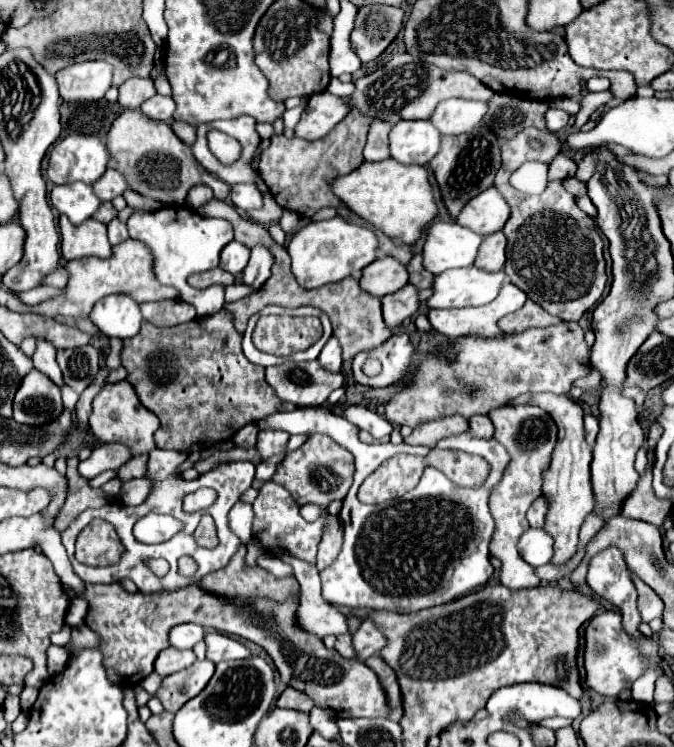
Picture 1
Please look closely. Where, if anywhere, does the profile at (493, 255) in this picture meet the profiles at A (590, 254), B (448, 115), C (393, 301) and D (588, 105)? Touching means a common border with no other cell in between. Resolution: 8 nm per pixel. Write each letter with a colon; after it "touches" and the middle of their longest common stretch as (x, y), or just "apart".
A: touches (505, 248)
B: apart
C: apart
D: apart

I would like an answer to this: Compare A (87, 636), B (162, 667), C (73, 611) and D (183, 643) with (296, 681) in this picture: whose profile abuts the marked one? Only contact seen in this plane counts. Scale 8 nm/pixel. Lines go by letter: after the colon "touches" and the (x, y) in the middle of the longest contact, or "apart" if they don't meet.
A: touches (95, 632)
B: touches (157, 655)
C: touches (89, 606)
D: touches (181, 623)

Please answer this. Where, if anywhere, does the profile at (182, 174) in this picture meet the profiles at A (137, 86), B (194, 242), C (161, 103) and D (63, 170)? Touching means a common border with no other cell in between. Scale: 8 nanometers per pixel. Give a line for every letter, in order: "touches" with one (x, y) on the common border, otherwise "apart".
A: touches (131, 108)
B: touches (175, 205)
C: touches (152, 118)
D: touches (107, 152)

